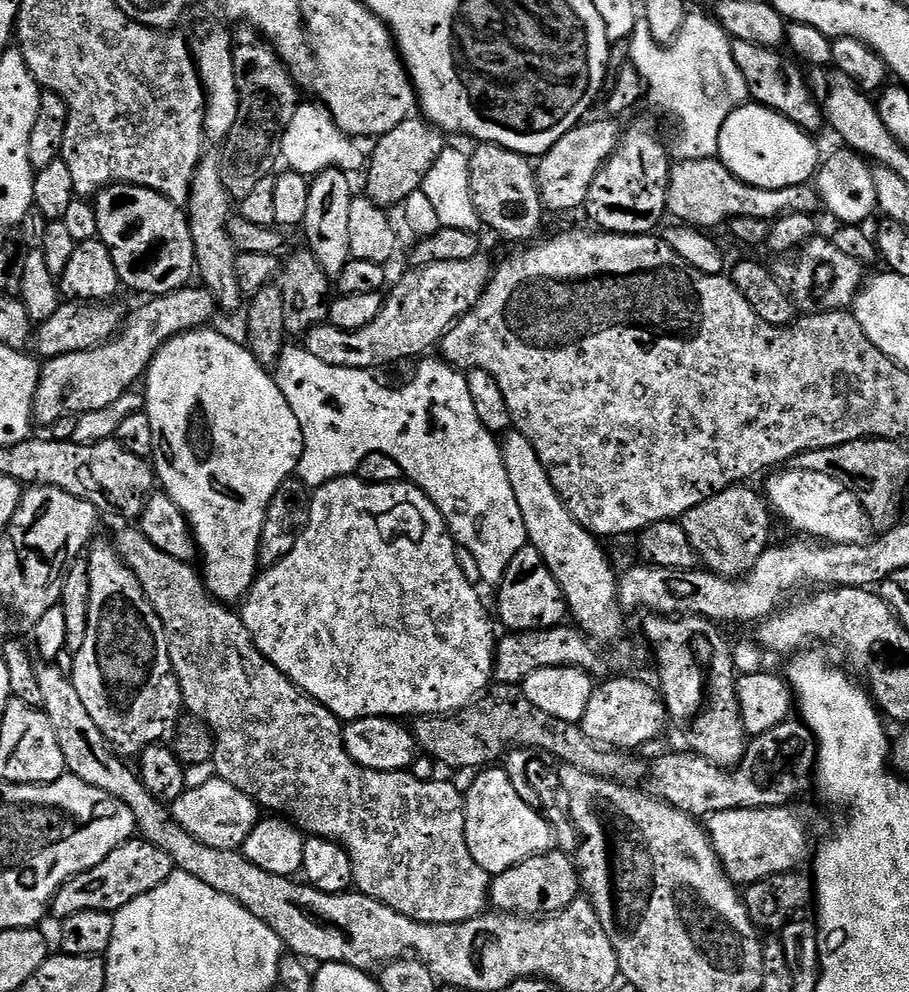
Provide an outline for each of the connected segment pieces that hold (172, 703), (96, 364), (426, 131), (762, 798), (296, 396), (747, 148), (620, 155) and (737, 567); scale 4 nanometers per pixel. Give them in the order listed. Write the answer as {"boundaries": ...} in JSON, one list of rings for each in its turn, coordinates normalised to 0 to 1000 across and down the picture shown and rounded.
{"boundaries":[[[[111,542],[102,543],[95,556],[99,587],[99,627],[95,635],[95,647],[80,663],[81,696],[90,704],[99,724],[117,740],[119,749],[138,764],[153,763],[154,758],[166,750],[179,750],[188,747],[194,741],[194,733],[204,717],[202,705],[196,683],[189,674],[187,659],[183,651],[183,639],[165,603],[156,595],[147,575],[128,557],[127,547],[119,548]]],[[[208,288],[200,292],[191,292],[182,298],[160,301],[157,305],[155,310],[146,313],[145,319],[143,315],[132,334],[112,349],[81,357],[68,357],[58,363],[47,364],[40,396],[35,402],[35,418],[41,428],[55,429],[64,425],[64,421],[89,420],[99,413],[113,413],[116,409],[121,409],[121,405],[130,405],[130,401],[134,401],[151,390],[150,386],[153,383],[155,386],[156,380],[167,367],[167,362],[172,360],[172,355],[182,345],[193,339],[199,339],[201,335],[211,335],[216,331],[226,330],[232,324],[229,322],[240,315],[238,301],[223,288]]],[[[450,119],[438,123],[433,131],[429,131],[410,144],[414,146],[410,147],[409,153],[407,149],[407,160],[403,165],[405,201],[424,212],[430,211],[430,206],[443,207],[457,193],[465,191],[469,175],[473,175],[473,167],[477,167],[477,163],[482,163],[482,159],[488,154],[488,141],[490,134],[465,119]]],[[[876,724],[861,726],[851,736],[843,736],[843,740],[834,740],[822,747],[818,764],[802,776],[782,770],[777,764],[756,756],[739,758],[736,762],[726,762],[715,770],[716,797],[732,810],[749,815],[757,823],[778,825],[787,819],[807,817],[809,815],[865,815],[868,814],[888,794],[892,795],[898,780],[898,742],[889,731]]],[[[315,349],[306,361],[301,378],[304,388],[315,397],[315,405],[319,405],[319,413],[323,413],[323,421],[328,421],[328,429],[332,429],[334,453],[328,481],[332,487],[340,488],[340,493],[347,494],[373,480],[391,478],[403,458],[429,458],[429,462],[442,470],[446,481],[477,506],[503,549],[521,558],[531,588],[549,591],[565,558],[581,547],[579,526],[574,526],[574,514],[570,514],[561,482],[557,482],[550,444],[526,422],[512,376],[487,362],[479,362],[468,362],[468,367],[446,391],[426,391],[409,380],[413,378],[408,374],[363,369],[345,361],[345,357],[332,349]]],[[[831,103],[820,104],[792,125],[790,159],[816,183],[835,190],[864,190],[890,184],[897,178],[904,156],[892,136],[860,115]]],[[[704,129],[697,130],[696,133],[688,132],[677,155],[660,168],[653,183],[649,183],[641,213],[647,214],[657,231],[666,234],[678,234],[681,238],[711,238],[721,235],[726,221],[735,214],[735,183],[739,167],[736,150],[735,153],[730,150],[729,143],[719,134],[707,133]]],[[[811,490],[794,494],[785,502],[763,510],[763,514],[759,514],[746,525],[750,534],[755,534],[755,542],[759,542],[759,550],[763,550],[767,566],[787,581],[796,581],[801,585],[820,581],[829,571],[829,567],[834,567],[834,563],[838,563],[838,558],[847,550],[848,544],[845,543],[849,540],[850,517],[844,503],[823,491],[827,490]]]]}

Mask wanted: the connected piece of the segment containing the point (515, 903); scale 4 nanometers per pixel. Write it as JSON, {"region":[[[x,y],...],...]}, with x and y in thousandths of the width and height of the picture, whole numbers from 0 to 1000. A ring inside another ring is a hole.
{"region":[[[615,857],[598,859],[595,863],[585,863],[573,871],[567,871],[556,879],[541,883],[539,911],[545,918],[571,921],[593,925],[617,919],[627,909],[639,902],[638,881],[634,878],[634,869]]]}

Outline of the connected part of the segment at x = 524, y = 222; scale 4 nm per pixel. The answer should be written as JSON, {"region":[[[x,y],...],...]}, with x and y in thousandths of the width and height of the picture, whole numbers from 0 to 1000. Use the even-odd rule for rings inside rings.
{"region":[[[531,143],[515,157],[517,171],[517,196],[534,231],[542,230],[559,242],[584,243],[594,225],[601,219],[601,211],[590,182],[586,162],[573,153]]]}

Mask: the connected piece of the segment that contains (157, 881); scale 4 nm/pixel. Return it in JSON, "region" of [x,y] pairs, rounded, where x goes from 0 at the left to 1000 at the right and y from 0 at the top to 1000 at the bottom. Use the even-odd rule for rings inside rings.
{"region":[[[146,845],[134,853],[130,853],[108,873],[99,873],[90,881],[77,885],[57,906],[56,922],[63,928],[77,925],[77,921],[90,921],[90,917],[112,917],[127,921],[134,917],[147,905],[156,905],[156,901],[165,901],[165,897],[174,897],[195,878],[194,870],[183,861],[183,857],[174,857],[164,847]]]}

